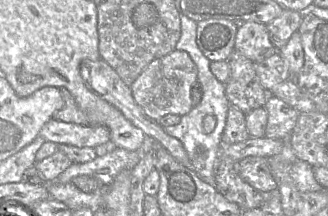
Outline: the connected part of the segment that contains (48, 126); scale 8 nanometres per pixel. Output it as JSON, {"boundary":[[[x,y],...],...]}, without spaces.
{"boundary":[[[51,119],[41,128],[39,136],[58,145],[95,148],[110,141],[110,130],[106,126],[80,125]]]}

